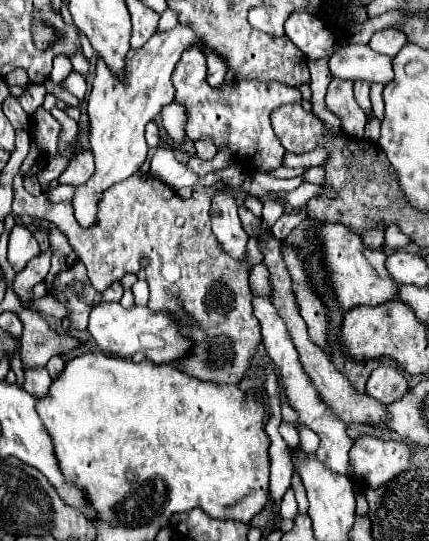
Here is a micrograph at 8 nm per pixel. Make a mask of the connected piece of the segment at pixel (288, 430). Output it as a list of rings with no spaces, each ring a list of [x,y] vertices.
[[[279,424],[279,434],[283,436],[283,440],[289,444],[289,446],[295,446],[299,444],[299,434],[297,434],[297,424]]]

